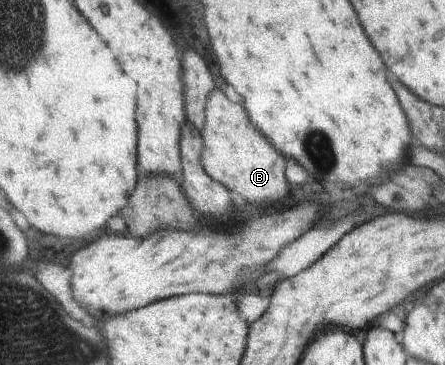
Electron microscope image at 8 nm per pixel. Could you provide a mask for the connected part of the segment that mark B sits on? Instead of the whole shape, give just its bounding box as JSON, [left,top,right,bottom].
[202,89,289,205]

